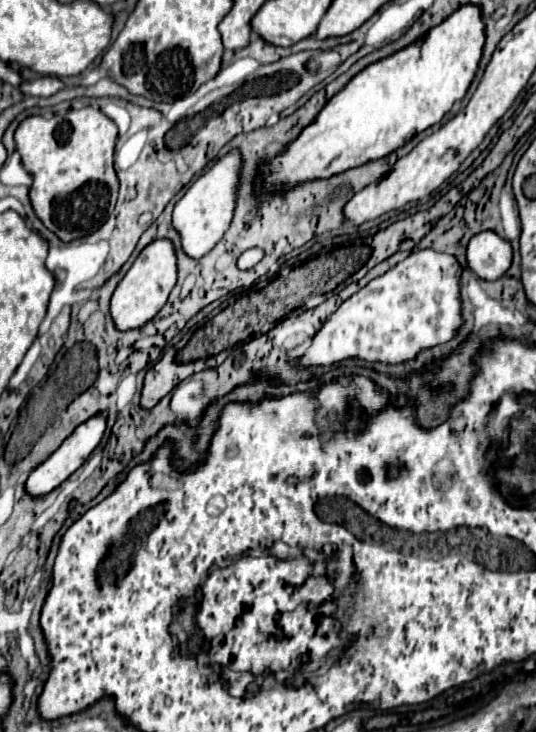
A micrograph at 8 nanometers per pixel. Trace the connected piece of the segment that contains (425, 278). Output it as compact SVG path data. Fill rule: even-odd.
M420 250L420 252L414 252L410 254L408 258L404 258L402 262L398 262L394 268L390 268L386 274L374 278L372 282L368 282L364 288L360 288L356 294L352 294L350 298L346 298L338 308L336 312L332 312L320 326L320 330L314 332L312 336L312 342L310 346L306 348L306 352L298 358L298 366L300 368L310 368L310 366L332 366L332 364L338 364L346 358L360 358L360 360L366 360L366 362L386 362L386 364L402 364L404 360L414 360L422 350L428 350L428 348L434 348L438 344L444 344L444 342L450 342L452 338L456 338L458 330L460 330L460 264L454 256L450 254L442 254L442 252L436 252L436 250Z

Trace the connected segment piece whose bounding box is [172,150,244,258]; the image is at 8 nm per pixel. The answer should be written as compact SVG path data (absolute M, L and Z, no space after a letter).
M230 150L226 156L214 162L214 166L196 178L184 196L176 202L172 222L182 236L182 248L190 258L202 258L208 254L228 230L234 208L236 208L236 194L238 194L238 180L242 174L242 154L240 150Z

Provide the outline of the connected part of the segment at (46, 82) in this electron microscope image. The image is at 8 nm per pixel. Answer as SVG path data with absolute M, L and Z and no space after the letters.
M40 76L40 78L32 78L32 80L24 80L18 90L26 96L52 96L56 94L60 88L64 88L64 84L54 78L54 76Z

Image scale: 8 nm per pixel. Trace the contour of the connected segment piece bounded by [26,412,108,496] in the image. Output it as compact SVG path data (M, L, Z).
M100 412L100 414L92 416L90 420L82 422L82 424L62 442L62 446L60 446L44 464L40 464L40 466L28 476L28 480L26 480L26 490L28 490L28 494L32 494L32 496L48 494L48 492L52 492L56 486L60 486L60 482L64 482L74 470L78 470L78 468L84 464L84 460L92 454L92 450L100 444L102 436L104 436L104 430L106 430L106 420L108 420L106 414Z

